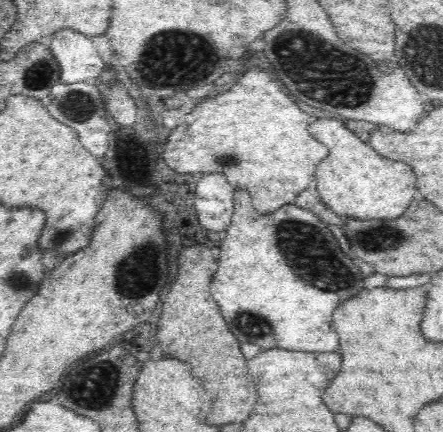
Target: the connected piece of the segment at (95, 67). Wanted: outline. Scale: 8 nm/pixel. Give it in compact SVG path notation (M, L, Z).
M60 29L46 43L60 65L62 83L98 82L106 63L88 36L76 30Z

